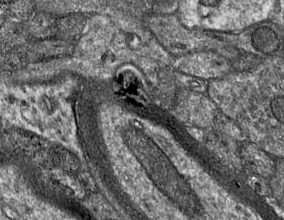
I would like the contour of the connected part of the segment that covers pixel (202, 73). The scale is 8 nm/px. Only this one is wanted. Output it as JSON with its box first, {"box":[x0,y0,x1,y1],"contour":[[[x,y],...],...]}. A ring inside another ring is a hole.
{"box":[172,50,233,81],"contour":[[[212,50],[173,57],[172,66],[176,71],[206,81],[220,79],[233,71],[231,62]]]}

